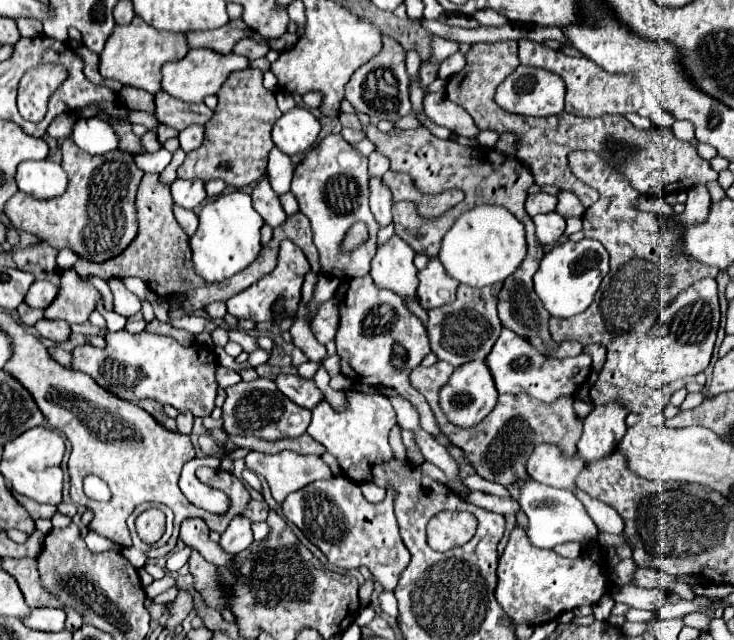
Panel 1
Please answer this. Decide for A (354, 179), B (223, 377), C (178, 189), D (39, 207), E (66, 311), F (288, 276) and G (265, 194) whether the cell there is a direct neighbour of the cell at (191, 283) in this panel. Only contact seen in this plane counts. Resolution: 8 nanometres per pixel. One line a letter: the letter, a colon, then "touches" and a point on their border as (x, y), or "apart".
A: touches (312, 239)
B: apart
C: touches (171, 195)
D: touches (132, 240)
E: touches (79, 273)
F: touches (275, 264)
G: touches (282, 222)

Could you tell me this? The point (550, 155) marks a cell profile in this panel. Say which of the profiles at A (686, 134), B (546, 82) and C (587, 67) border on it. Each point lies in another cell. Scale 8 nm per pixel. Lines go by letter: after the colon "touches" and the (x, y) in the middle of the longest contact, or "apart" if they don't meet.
A: touches (682, 139)
B: touches (518, 113)
C: touches (592, 117)

